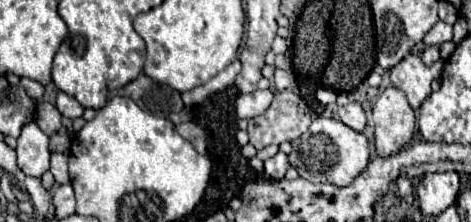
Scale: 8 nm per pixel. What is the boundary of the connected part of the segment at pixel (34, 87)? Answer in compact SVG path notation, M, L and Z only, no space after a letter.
M20 79L20 85L26 89L26 93L32 97L32 99L42 99L44 95L44 85L40 85L38 81L32 81L32 79Z

